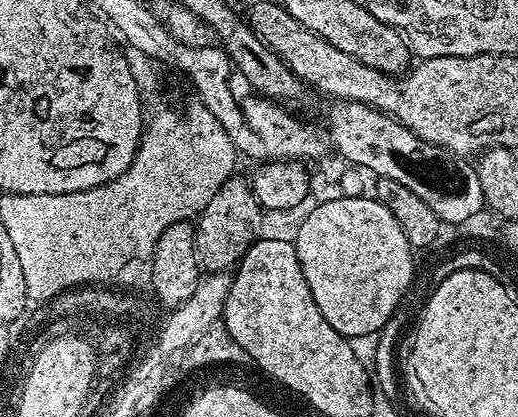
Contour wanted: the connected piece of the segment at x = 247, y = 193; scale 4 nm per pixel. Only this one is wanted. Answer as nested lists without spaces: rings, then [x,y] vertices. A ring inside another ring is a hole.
[[[248,176],[229,177],[227,183],[223,183],[223,187],[215,191],[211,203],[207,203],[207,207],[195,221],[197,263],[206,274],[223,273],[236,266],[242,255],[260,238],[262,212]]]

